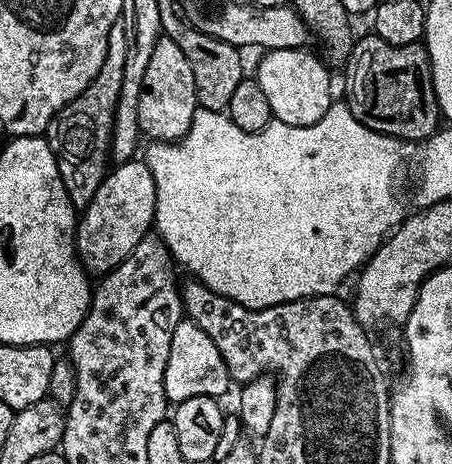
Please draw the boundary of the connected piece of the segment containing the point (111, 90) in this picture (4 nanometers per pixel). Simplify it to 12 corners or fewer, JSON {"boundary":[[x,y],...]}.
{"boundary":[[111,25],[99,73],[49,123],[74,208],[111,167],[127,44]]}

